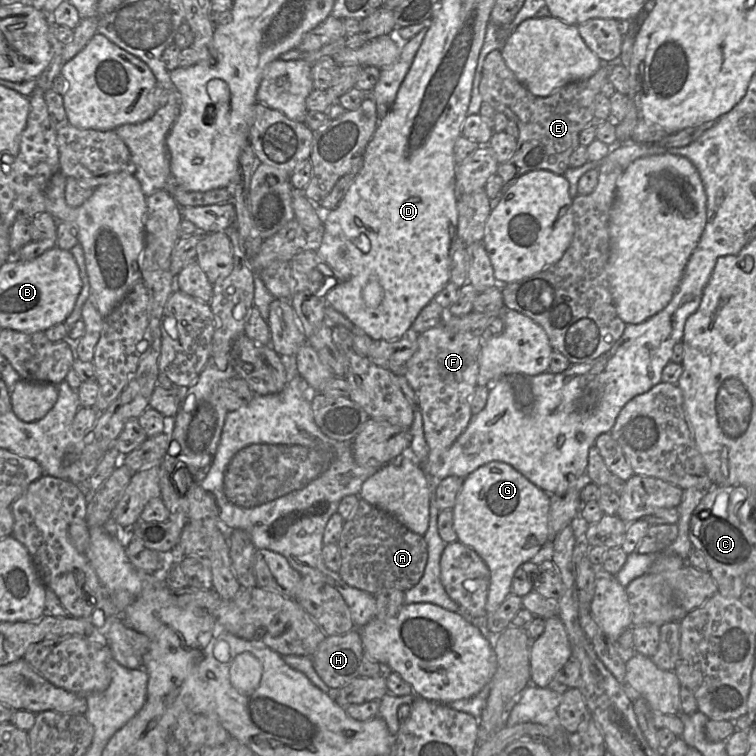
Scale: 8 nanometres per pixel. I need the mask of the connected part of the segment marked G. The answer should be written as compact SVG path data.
M492 461L480 466L464 480L452 508L454 530L458 541L472 548L486 563L490 570L486 611L495 612L511 593L512 579L516 570L525 562L548 557L550 494L529 481L510 464Z

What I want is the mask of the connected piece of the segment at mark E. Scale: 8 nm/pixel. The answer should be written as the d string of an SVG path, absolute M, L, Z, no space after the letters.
M500 50L491 51L485 58L479 84L479 91L484 102L490 104L496 112L504 113L509 119L514 120L519 128L517 147L512 157L498 166L497 173L503 179L504 193L509 186L521 175L533 170L549 170L555 174L563 175L569 168L569 160L573 151L580 145L580 132L588 125L594 124L595 97L601 92L602 86L608 81L609 65L602 64L598 71L586 80L573 81L556 90L547 97L532 94L521 84L512 71L505 64Z

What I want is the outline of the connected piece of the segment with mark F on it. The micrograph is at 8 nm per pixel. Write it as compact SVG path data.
M442 324L416 335L417 349L406 364L405 377L417 396L422 413L430 462L439 462L439 457L465 431L473 417L471 398L478 385L483 339L469 333L452 332Z

